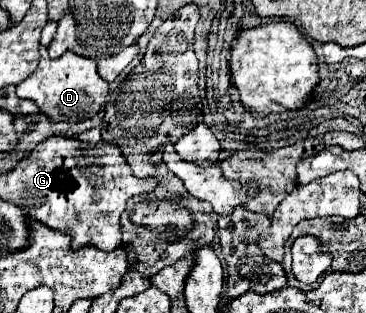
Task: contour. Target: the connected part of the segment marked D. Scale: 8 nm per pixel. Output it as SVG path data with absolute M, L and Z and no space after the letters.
M39 47L41 61L37 71L17 85L17 95L21 99L31 99L39 105L41 113L45 113L51 121L69 121L77 123L83 119L95 117L105 105L105 97L109 93L109 83L99 77L95 71L97 61L75 55L73 51L63 53L59 59L51 59L47 55L47 47Z

